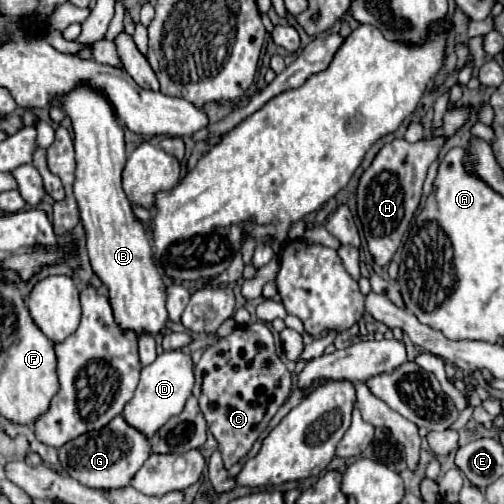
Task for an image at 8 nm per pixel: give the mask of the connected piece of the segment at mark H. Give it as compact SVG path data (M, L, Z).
M430 137L418 143L408 143L406 139L394 139L392 143L384 145L372 165L364 171L358 185L358 217L364 225L364 235L368 241L368 249L378 265L388 265L390 257L396 253L402 235L406 233L414 211L420 205L422 197L422 183L426 171L432 161L436 161L440 147L444 145L446 137Z

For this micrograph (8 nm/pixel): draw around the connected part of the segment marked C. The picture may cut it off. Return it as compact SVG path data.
M262 321L238 325L232 335L210 345L194 367L194 377L194 397L220 445L226 469L248 455L292 391L290 371L276 355L272 331Z

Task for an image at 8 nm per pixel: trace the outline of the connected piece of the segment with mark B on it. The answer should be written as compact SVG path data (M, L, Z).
M80 85L66 95L58 95L56 101L70 117L74 129L74 195L86 231L86 247L92 269L110 289L108 297L114 307L116 323L122 329L132 329L136 335L142 331L156 335L168 321L166 285L154 265L146 227L136 219L132 203L122 189L122 169L126 163L124 129L114 113L114 107L100 89Z

